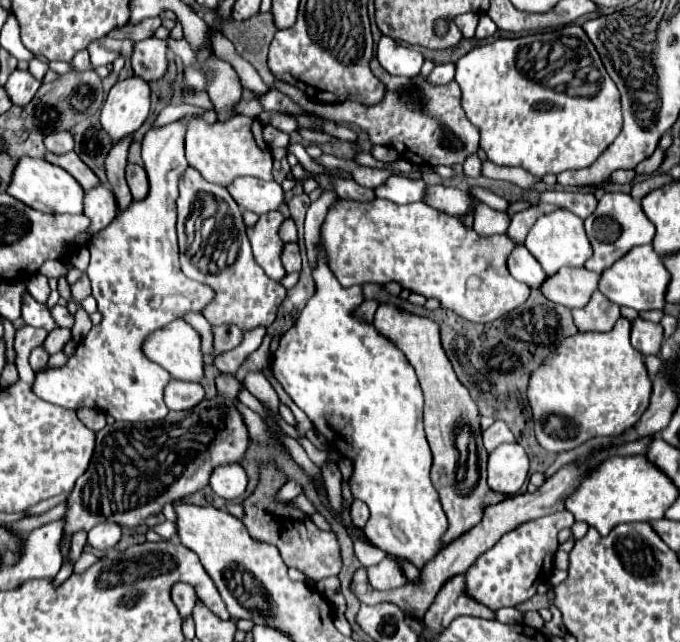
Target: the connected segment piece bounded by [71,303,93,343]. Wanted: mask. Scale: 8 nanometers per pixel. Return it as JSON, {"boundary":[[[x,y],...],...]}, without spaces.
{"boundary":[[[81,303],[77,304],[77,312],[74,315],[75,323],[71,329],[72,339],[81,342],[93,327],[89,314],[84,310]]]}

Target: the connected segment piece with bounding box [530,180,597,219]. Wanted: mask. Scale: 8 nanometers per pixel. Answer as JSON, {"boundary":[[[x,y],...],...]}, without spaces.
{"boundary":[[[542,180],[530,189],[540,193],[539,203],[557,205],[561,209],[575,213],[581,219],[587,219],[589,215],[593,215],[595,207],[597,207],[597,197],[593,193],[577,193],[577,191],[550,188]]]}

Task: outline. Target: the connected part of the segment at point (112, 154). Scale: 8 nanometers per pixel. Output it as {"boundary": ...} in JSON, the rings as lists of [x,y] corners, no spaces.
{"boundary":[[[127,135],[123,139],[119,139],[113,149],[109,151],[107,155],[107,161],[105,161],[105,169],[107,169],[107,179],[111,183],[111,189],[115,193],[115,199],[121,207],[121,211],[133,201],[131,193],[129,193],[129,187],[125,183],[125,167],[127,167],[127,151],[129,151],[129,145],[133,141],[133,135]]]}

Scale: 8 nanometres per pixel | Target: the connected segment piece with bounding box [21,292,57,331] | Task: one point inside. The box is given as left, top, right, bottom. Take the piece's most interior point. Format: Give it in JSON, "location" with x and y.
{"location":[33,313]}

